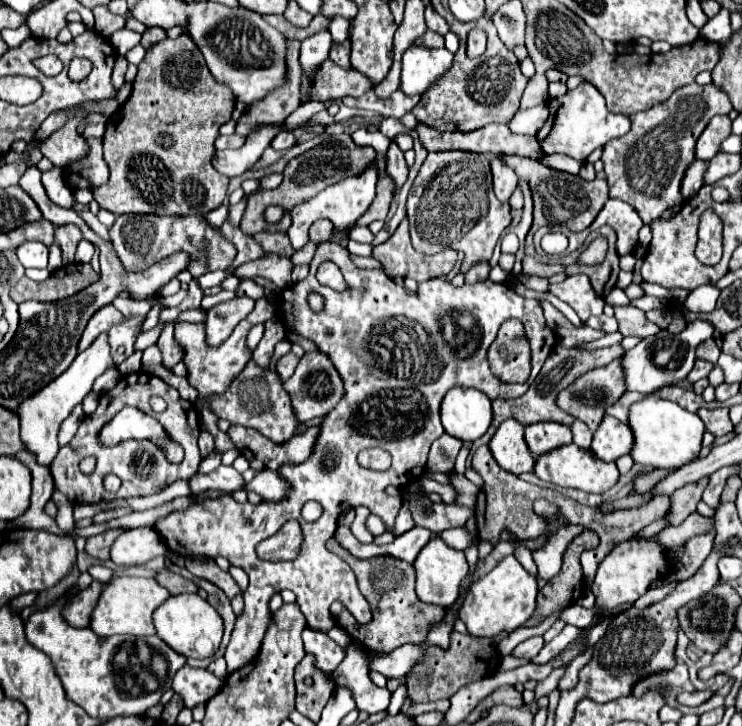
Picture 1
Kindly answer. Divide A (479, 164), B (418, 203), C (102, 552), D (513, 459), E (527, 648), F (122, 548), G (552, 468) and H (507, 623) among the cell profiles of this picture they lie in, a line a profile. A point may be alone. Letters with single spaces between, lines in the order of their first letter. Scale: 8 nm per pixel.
A B
C
D
E
F
G
H

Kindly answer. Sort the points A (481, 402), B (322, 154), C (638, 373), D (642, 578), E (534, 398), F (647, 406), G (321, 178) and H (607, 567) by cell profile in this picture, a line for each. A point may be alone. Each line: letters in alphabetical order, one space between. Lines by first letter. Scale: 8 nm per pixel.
A
B G
C
D H
E
F

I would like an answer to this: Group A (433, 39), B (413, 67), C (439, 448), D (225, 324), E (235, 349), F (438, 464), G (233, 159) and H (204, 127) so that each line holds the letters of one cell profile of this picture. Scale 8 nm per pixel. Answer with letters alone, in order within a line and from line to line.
A
B
C F
D
E
G
H

